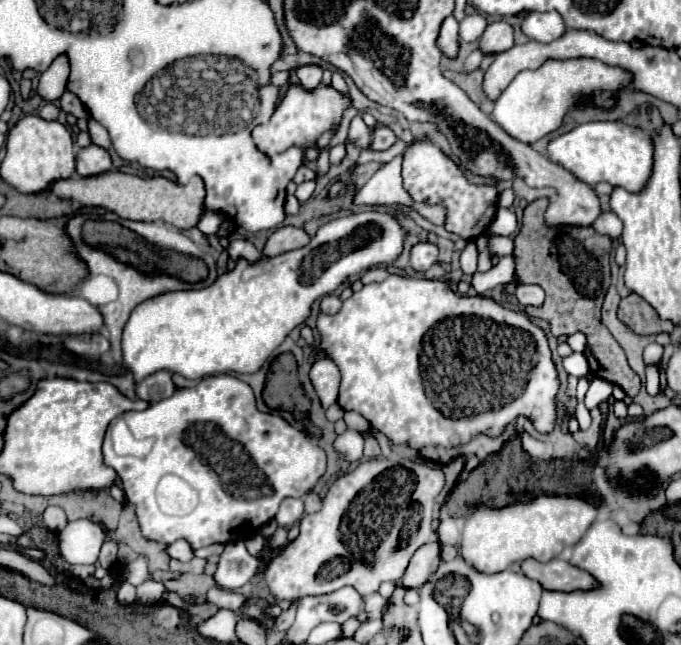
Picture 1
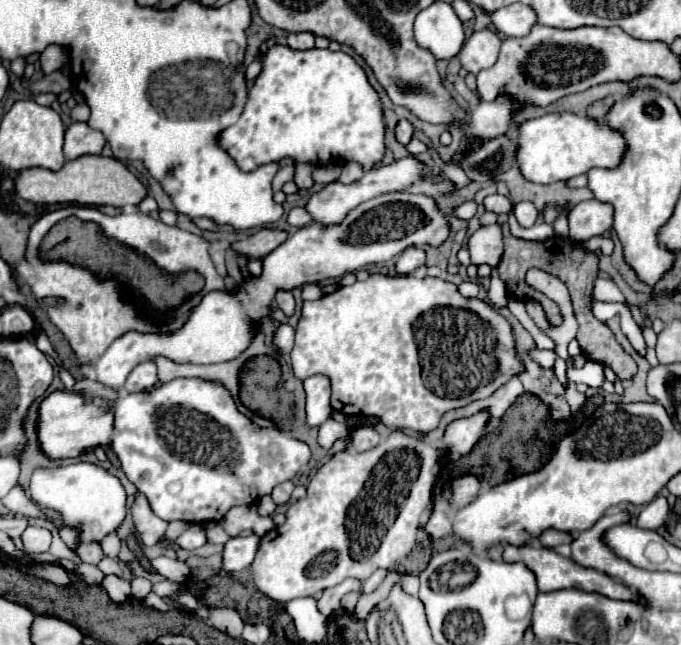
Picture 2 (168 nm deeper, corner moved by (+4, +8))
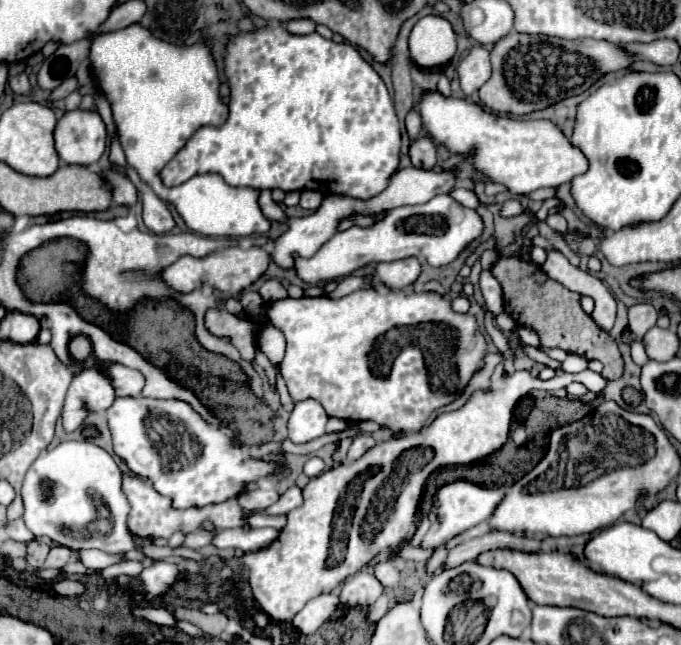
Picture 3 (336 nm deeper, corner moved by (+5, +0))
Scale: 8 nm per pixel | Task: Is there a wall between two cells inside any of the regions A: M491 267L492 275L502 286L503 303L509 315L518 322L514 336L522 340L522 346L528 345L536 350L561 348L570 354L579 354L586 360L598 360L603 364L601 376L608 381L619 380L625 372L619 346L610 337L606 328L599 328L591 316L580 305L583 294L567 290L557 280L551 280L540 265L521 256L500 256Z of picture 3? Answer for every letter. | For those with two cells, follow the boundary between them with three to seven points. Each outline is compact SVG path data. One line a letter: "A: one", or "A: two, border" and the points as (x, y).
A: two, border (518, 325), (531, 327), (539, 336), (542, 347)

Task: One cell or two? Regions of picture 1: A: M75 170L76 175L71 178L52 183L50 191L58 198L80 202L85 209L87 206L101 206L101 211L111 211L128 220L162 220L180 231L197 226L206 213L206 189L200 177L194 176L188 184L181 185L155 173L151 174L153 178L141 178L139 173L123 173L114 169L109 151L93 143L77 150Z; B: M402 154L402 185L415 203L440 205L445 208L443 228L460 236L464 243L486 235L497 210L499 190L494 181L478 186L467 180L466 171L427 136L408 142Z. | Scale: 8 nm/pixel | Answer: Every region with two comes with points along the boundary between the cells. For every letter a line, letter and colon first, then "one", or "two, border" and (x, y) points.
A: two, border (113, 169), (111, 168), (98, 174), (89, 174), (86, 177), (76, 175)
B: one

